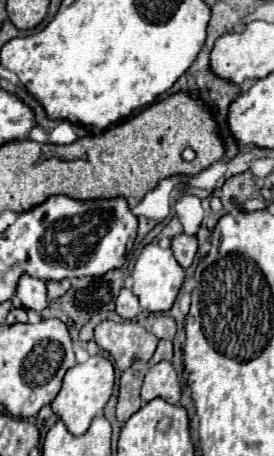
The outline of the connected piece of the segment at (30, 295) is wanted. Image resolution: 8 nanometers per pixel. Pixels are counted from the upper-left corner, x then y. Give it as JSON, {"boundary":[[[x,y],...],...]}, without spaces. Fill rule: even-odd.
{"boundary":[[[21,277],[19,279],[17,297],[21,299],[23,307],[33,309],[33,311],[43,311],[49,305],[45,283],[39,279],[33,279],[33,277]]]}

